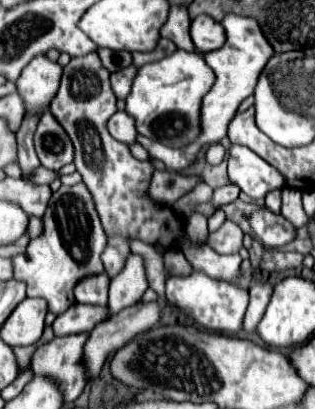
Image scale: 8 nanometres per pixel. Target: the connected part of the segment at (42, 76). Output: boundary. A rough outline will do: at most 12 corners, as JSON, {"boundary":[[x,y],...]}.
{"boundary":[[37,55],[17,79],[27,111],[47,109],[63,67]]}

